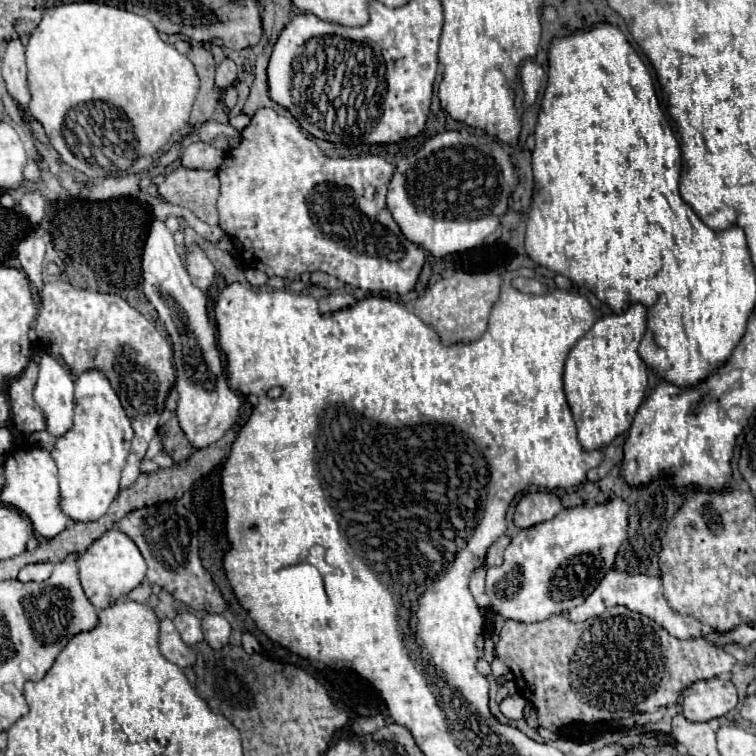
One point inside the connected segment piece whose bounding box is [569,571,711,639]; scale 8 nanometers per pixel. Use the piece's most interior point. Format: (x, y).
(641, 593)

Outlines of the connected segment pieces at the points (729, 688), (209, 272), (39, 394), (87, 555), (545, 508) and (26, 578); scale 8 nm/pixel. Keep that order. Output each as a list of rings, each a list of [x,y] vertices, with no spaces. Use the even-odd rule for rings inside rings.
[[[697,681],[683,691],[683,715],[689,721],[709,721],[723,717],[737,705],[737,689],[731,681]]]
[[[197,245],[187,249],[187,271],[195,287],[199,287],[201,291],[207,291],[215,281],[215,267],[211,265],[203,249],[199,249]]]
[[[51,353],[39,357],[39,379],[33,391],[35,403],[43,409],[47,431],[55,437],[73,425],[73,379],[71,373]]]
[[[109,529],[101,539],[97,539],[79,559],[79,577],[83,591],[93,607],[103,609],[109,603],[127,597],[131,589],[135,589],[145,579],[145,559],[141,557],[137,545],[119,529]]]
[[[549,491],[527,493],[515,507],[515,525],[521,529],[553,519],[561,511],[561,499]]]
[[[33,563],[33,565],[25,565],[21,571],[19,571],[19,581],[23,583],[41,583],[45,579],[51,577],[51,571],[53,571],[53,563]]]

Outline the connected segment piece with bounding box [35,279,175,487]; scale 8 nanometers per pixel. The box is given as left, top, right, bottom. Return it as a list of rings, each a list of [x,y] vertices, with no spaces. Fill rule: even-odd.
[[[61,279],[43,287],[43,303],[35,331],[39,341],[43,341],[53,355],[61,355],[75,375],[97,367],[111,381],[135,431],[127,467],[121,475],[121,487],[131,487],[141,473],[141,459],[147,453],[147,443],[157,433],[165,397],[175,383],[171,341],[161,337],[155,325],[125,299],[75,289],[69,281]]]

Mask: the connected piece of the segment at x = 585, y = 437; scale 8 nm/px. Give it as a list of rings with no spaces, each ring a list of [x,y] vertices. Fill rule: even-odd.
[[[641,303],[631,305],[621,315],[599,319],[569,351],[565,361],[565,395],[571,407],[579,443],[591,451],[607,447],[617,435],[625,433],[643,403],[649,385],[649,367],[639,357],[639,343],[647,327],[647,309]]]

